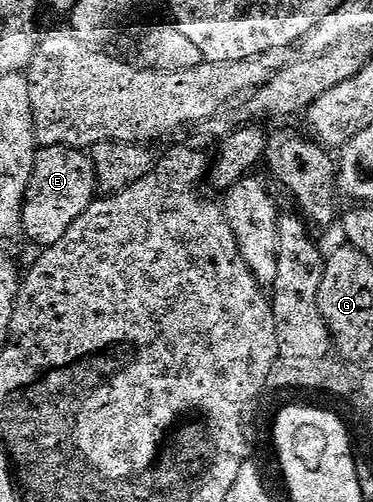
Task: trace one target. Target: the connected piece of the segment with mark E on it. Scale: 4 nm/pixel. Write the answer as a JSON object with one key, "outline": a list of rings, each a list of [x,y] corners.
{"outline":[[[40,147],[35,154],[35,165],[31,181],[27,187],[27,196],[23,199],[23,222],[21,231],[39,244],[40,249],[53,246],[65,238],[65,230],[81,218],[81,214],[96,199],[95,171],[90,155],[78,148]]]}

